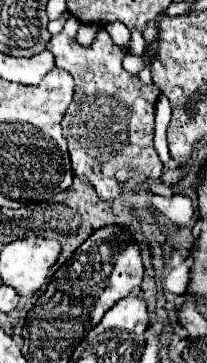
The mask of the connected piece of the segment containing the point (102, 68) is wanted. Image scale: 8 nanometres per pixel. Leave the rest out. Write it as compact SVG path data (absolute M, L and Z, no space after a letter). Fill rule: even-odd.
M71 17L47 47L55 55L55 65L69 71L75 79L75 99L63 117L63 135L69 145L73 173L85 177L99 197L117 199L125 189L125 183L115 177L119 169L131 169L139 179L161 177L163 165L153 149L155 103L161 91L147 87L121 67L123 47L115 45L103 27L99 27L89 47L73 41L77 29L79 19Z

